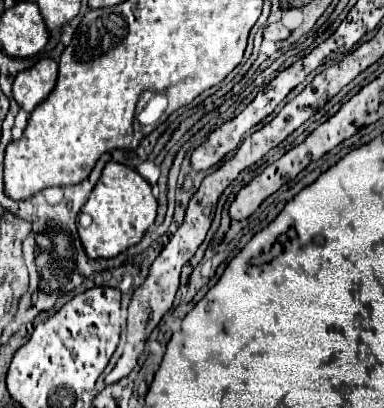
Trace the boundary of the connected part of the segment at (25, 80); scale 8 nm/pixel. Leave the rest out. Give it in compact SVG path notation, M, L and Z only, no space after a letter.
M52 58L38 60L32 68L22 70L14 80L14 100L32 112L56 86L58 64Z

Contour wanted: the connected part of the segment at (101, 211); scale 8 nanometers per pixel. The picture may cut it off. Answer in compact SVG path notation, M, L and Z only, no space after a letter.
M108 162L88 202L82 206L82 212L90 214L94 220L92 226L78 228L88 258L114 258L126 248L138 244L156 218L156 206L158 204L152 196L150 184L134 168L128 168L118 162Z

